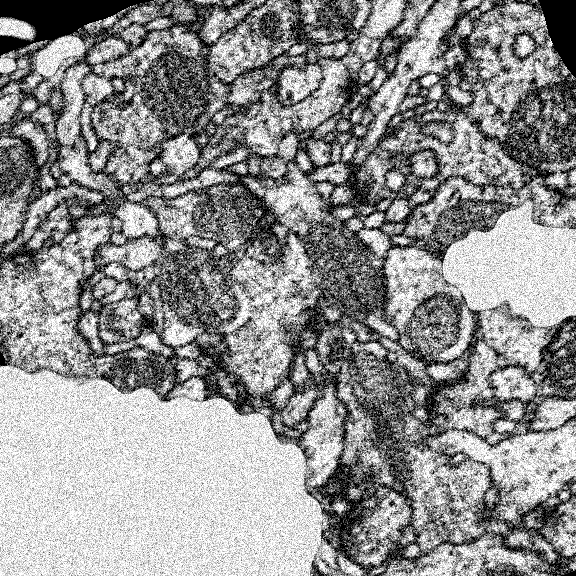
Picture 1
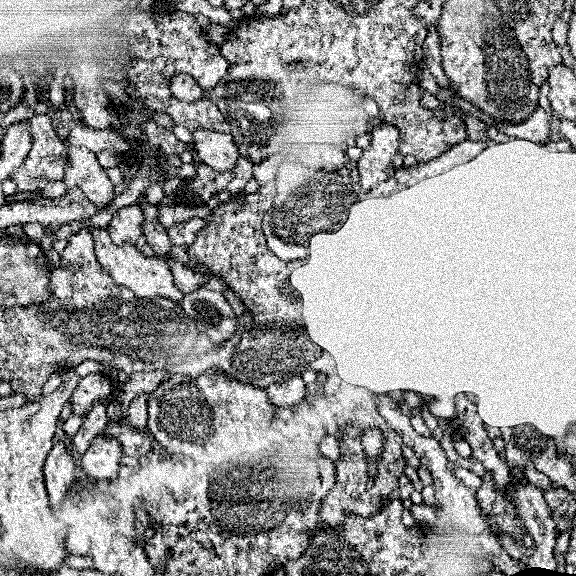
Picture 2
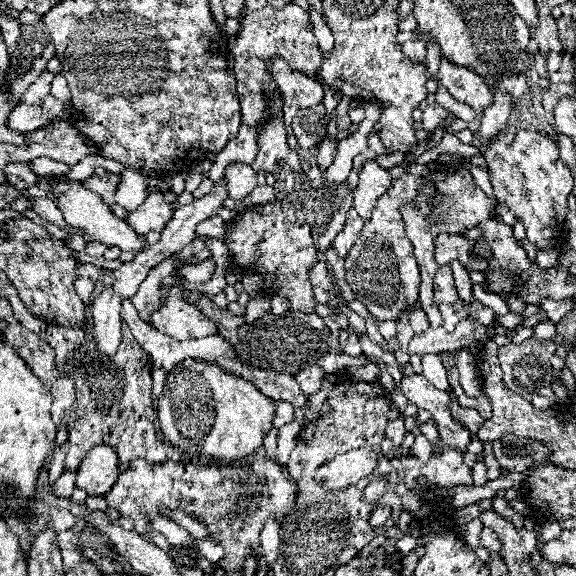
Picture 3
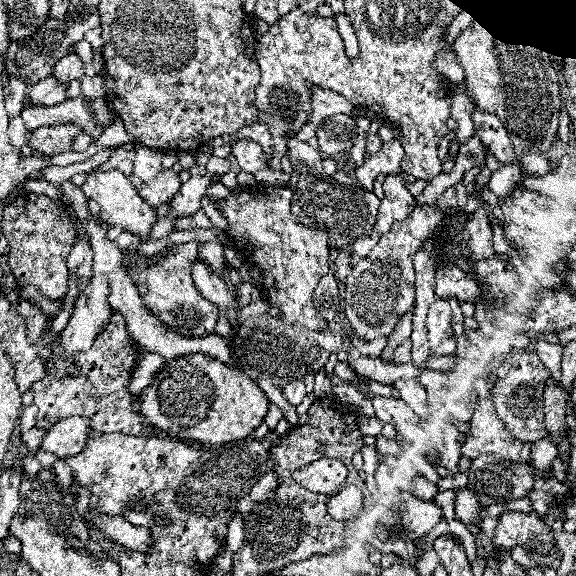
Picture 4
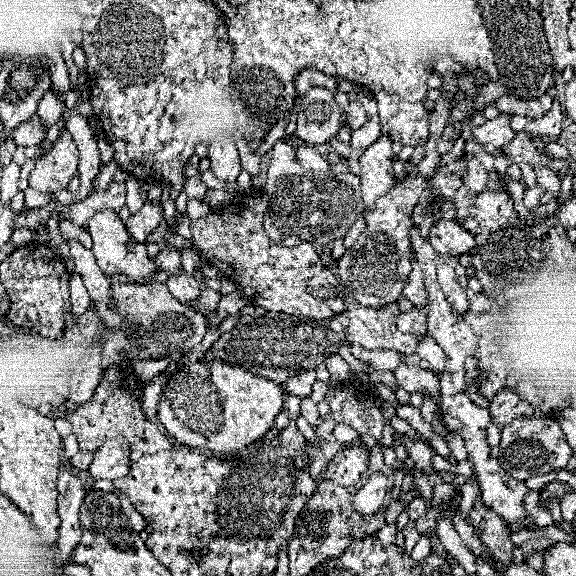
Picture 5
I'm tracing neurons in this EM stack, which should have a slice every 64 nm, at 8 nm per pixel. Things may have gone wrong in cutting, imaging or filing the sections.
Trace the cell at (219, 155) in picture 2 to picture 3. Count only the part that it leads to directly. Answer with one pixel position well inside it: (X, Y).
(242, 181)

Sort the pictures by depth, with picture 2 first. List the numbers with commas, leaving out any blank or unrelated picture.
2, 1, 5, 4, 3

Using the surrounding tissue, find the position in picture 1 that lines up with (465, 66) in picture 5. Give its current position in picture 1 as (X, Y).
(22, 223)

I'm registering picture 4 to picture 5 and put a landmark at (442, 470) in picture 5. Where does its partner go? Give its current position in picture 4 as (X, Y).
(418, 481)

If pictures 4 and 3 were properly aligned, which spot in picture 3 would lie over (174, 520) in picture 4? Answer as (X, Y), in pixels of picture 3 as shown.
(217, 550)

